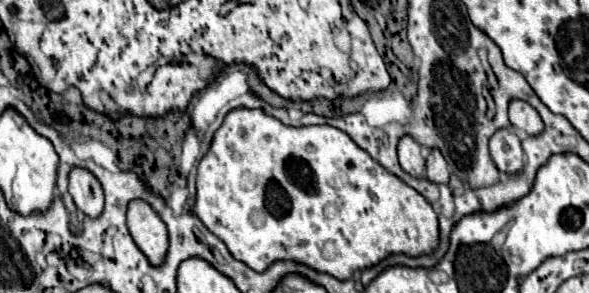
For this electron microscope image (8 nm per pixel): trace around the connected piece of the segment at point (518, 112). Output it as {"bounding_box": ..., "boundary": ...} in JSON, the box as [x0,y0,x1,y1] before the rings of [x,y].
{"bounding_box":[508,100,544,136],"boundary":[[[514,100],[510,104],[508,116],[510,116],[512,126],[516,130],[522,130],[526,136],[540,136],[540,132],[544,130],[544,122],[540,120],[538,112],[522,100]]]}

